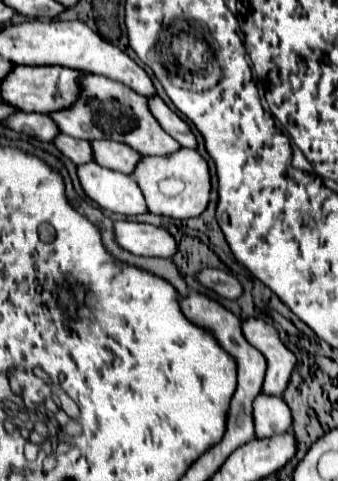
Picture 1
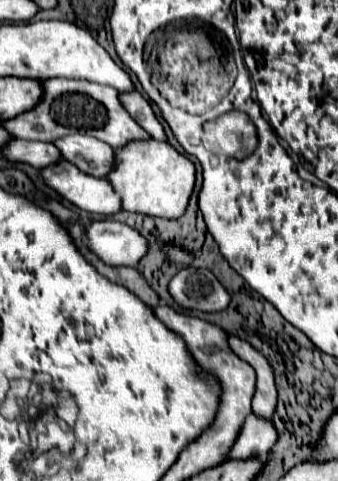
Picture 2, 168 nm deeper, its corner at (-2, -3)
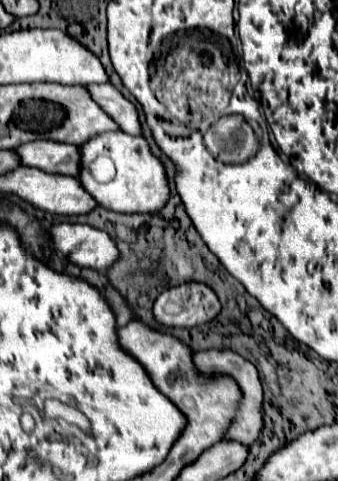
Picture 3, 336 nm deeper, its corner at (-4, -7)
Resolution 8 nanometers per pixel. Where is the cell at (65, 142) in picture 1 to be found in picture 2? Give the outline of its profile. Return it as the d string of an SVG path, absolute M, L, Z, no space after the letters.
M14 139L2 151L10 161L30 163L34 167L48 167L50 163L62 161L62 155L58 155L58 147L54 147L54 143L44 143L44 141Z

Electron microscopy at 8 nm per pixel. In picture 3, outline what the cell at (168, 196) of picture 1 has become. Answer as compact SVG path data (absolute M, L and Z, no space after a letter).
M106 131L104 135L92 137L88 143L80 145L84 155L82 165L90 163L98 155L106 155L116 165L116 177L108 183L96 183L84 169L78 173L80 185L106 209L120 213L154 213L160 211L168 201L168 181L162 163L150 153L144 137L132 137L122 131Z

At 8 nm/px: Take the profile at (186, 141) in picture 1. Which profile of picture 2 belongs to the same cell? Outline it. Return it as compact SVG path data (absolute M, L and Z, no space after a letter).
M130 91L130 93L120 93L120 99L124 103L124 107L128 109L128 113L138 121L140 127L144 127L154 139L168 139L164 125L158 121L150 101L146 101L142 97L142 93L138 91Z

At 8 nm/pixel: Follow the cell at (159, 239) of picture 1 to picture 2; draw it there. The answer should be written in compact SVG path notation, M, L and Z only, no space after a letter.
M118 221L88 223L88 247L108 265L134 267L148 255L148 239L134 227Z

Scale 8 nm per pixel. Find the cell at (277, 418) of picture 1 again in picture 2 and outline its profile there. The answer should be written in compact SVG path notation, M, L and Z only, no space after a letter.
M248 415L242 433L236 439L228 459L248 459L262 457L278 441L278 431L274 431L272 419L258 419L258 415Z

